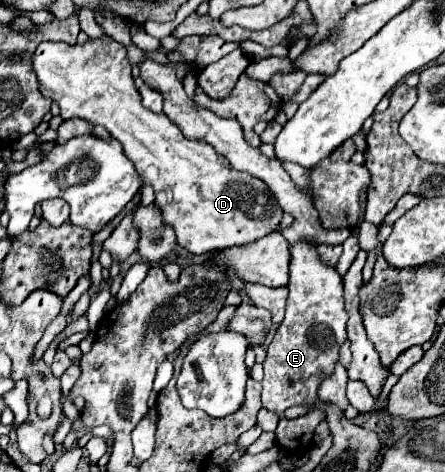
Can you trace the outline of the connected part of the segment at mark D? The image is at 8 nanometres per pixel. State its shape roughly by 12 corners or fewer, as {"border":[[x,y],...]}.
{"border":[[108,36],[42,42],[40,92],[100,124],[192,254],[256,242],[284,212],[142,106]]}

